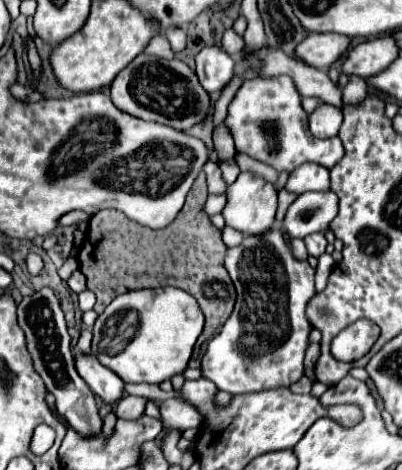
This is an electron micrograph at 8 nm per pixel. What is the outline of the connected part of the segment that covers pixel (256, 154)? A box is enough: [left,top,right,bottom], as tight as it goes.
[227,74,345,172]

